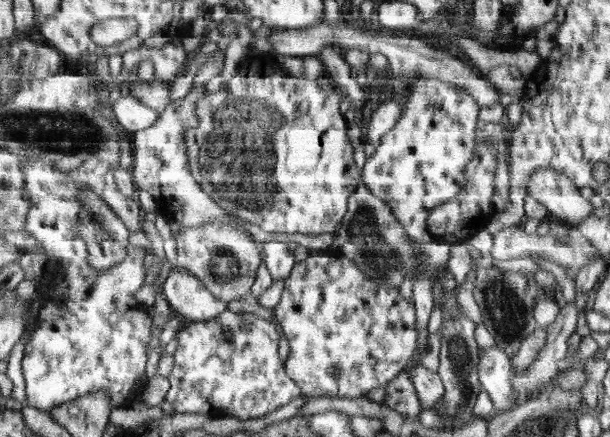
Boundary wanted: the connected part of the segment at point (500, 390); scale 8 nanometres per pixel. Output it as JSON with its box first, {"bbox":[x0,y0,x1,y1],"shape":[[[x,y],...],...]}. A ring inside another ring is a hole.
{"bbox":[480,347,519,416],"shape":[[[499,347],[480,350],[481,385],[489,392],[499,416],[513,412],[519,406],[513,386],[512,362],[510,356]]]}

